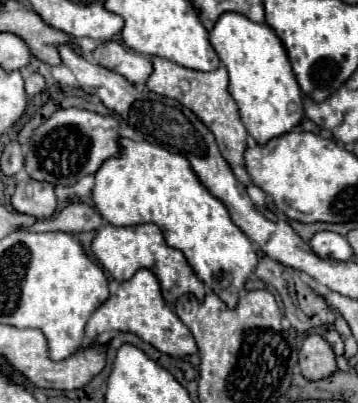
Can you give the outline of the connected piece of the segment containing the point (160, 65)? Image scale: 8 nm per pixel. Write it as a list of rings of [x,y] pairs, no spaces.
[[[153,58],[153,74],[149,76],[145,86],[151,92],[175,98],[177,102],[183,102],[183,106],[187,106],[215,134],[219,150],[221,150],[223,158],[229,162],[229,166],[245,168],[243,154],[247,150],[247,130],[239,118],[237,104],[227,90],[225,66],[219,66],[217,70],[211,70],[211,72],[197,72],[197,70],[183,68],[165,58]]]

